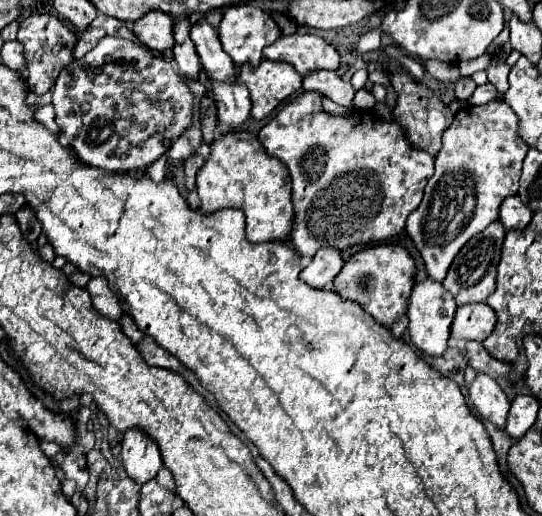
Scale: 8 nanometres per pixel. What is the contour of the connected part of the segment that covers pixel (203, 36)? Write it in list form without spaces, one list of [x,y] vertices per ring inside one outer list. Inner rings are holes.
[[[203,17],[191,25],[191,39],[195,43],[197,55],[201,59],[201,65],[207,77],[213,77],[219,81],[235,79],[235,63],[223,51],[217,37],[217,29],[213,29]]]

